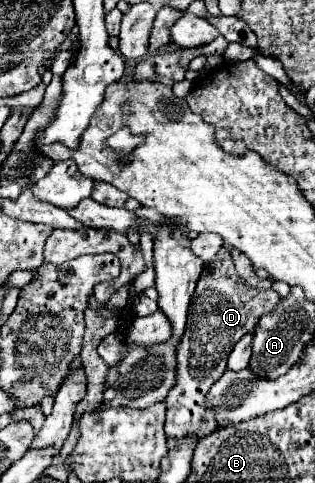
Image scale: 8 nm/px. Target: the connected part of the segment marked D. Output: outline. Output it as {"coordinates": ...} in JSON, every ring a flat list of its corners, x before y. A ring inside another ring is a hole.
{"coordinates":[[221,248,217,258,205,264,189,304,185,334,177,344,177,386,165,398,165,434,169,438,169,448,177,446,177,442,187,434,203,438,217,428,215,412,207,404,209,388,213,386,213,382,217,382,217,378,223,376,229,350,233,350,233,346,255,328,257,318,261,318,261,314,267,314,267,310,273,310,279,300,279,294,271,288,257,290,245,286,235,270,227,248]]}

